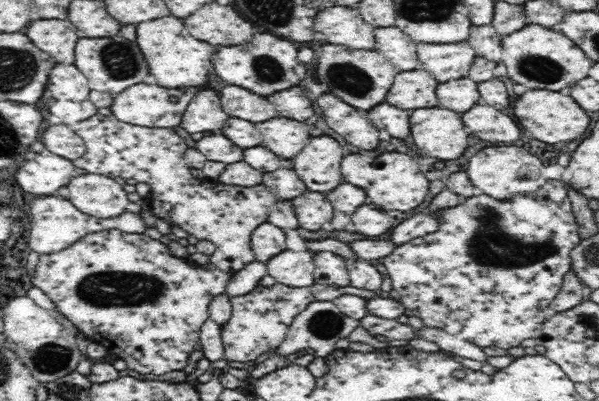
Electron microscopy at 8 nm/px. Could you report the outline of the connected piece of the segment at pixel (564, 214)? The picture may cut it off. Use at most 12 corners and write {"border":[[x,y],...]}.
{"border":[[565,183],[432,215],[382,259],[405,313],[533,337],[582,241]]}

